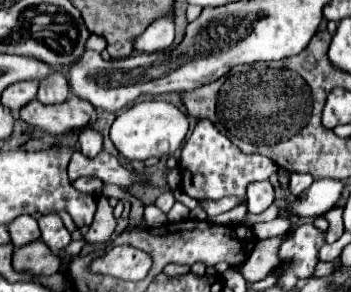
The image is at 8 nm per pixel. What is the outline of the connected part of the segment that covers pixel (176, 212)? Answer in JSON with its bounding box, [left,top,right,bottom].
[168,202,190,222]

